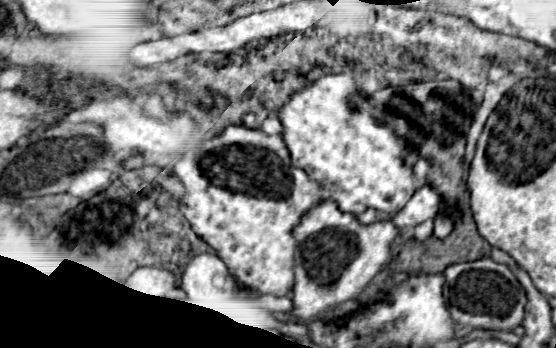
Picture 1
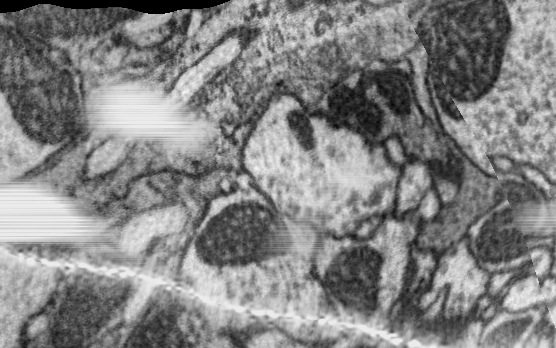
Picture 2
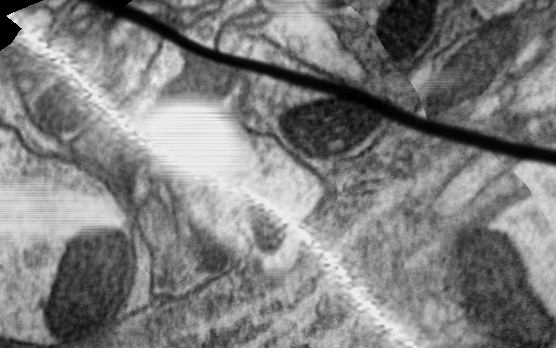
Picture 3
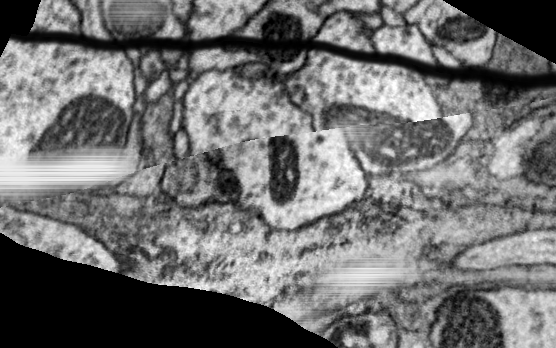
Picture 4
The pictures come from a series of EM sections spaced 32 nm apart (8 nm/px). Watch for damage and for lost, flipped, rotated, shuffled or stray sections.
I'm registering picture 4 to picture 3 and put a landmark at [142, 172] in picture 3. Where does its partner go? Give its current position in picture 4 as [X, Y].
[169, 73]

